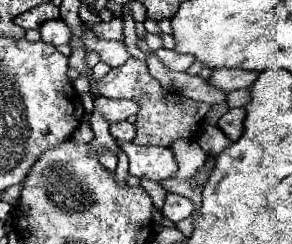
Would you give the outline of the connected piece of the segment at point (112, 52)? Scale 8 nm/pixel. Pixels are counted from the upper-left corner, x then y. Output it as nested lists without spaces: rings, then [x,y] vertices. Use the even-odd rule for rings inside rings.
[[[86,30],[84,36],[82,36],[82,48],[86,52],[90,52],[90,50],[96,52],[102,62],[106,62],[108,66],[114,66],[114,68],[126,64],[126,60],[130,58],[124,42],[112,42],[112,40],[106,42],[106,40],[100,40],[90,30]]]

